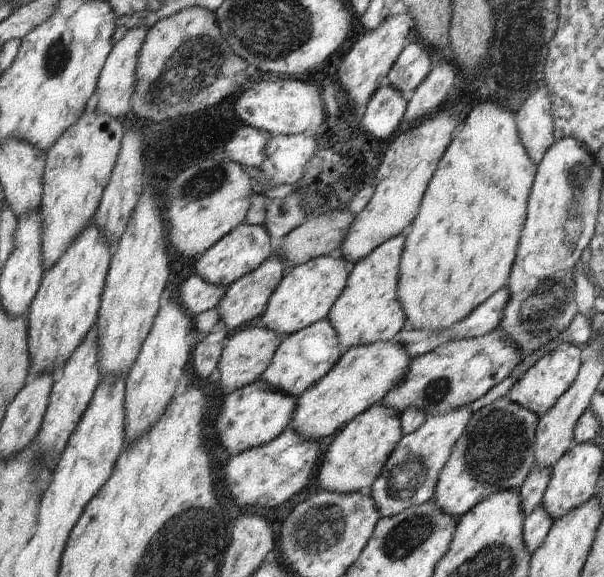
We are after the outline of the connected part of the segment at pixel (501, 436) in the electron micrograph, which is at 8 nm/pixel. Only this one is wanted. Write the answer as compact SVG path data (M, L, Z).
M507 396L473 413L464 434L454 443L435 486L435 505L459 518L501 490L518 490L535 463L535 432L539 416Z

